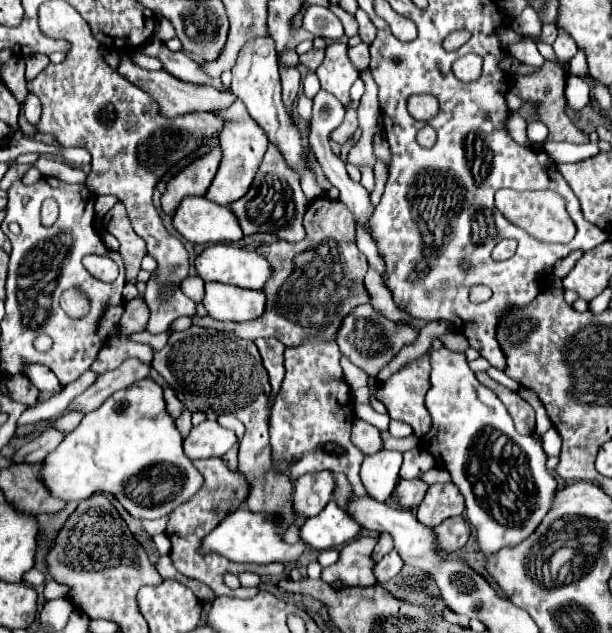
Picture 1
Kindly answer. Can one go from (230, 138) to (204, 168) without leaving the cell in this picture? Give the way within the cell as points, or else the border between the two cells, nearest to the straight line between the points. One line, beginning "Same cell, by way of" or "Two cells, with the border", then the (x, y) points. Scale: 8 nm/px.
Two cells, with the border (205, 196), (221, 162), (222, 151), (217, 144)

